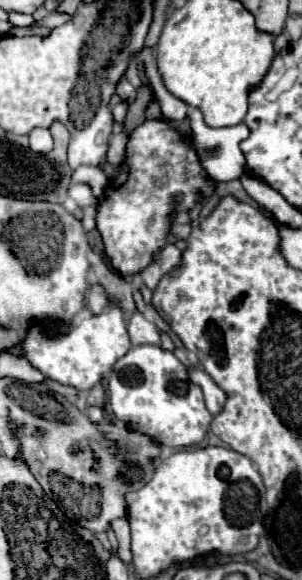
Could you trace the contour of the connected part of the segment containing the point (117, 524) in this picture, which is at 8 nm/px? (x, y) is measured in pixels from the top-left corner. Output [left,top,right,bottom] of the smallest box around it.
[111,519,133,563]

